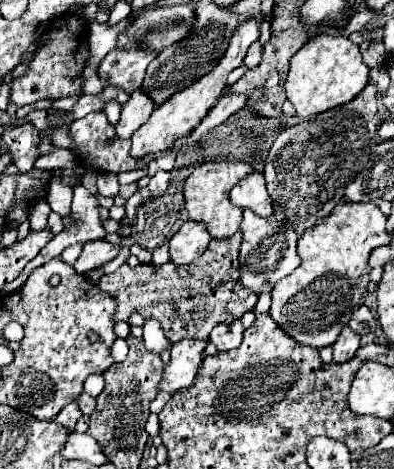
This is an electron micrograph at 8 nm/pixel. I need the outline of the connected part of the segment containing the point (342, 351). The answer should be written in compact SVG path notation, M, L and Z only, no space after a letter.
M343 327L337 341L333 343L333 361L343 363L343 361L351 359L355 355L355 351L359 349L359 339L361 337L355 335L349 327Z

